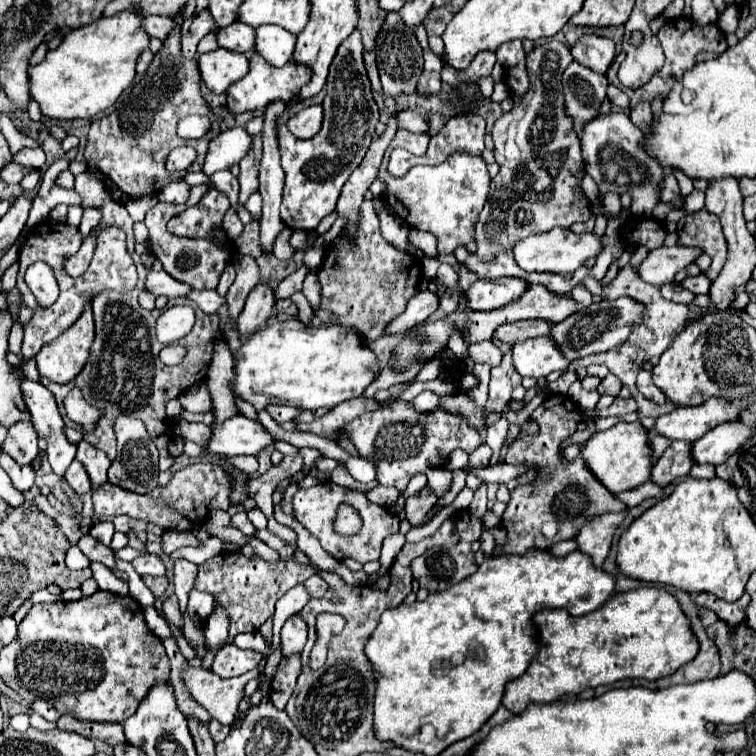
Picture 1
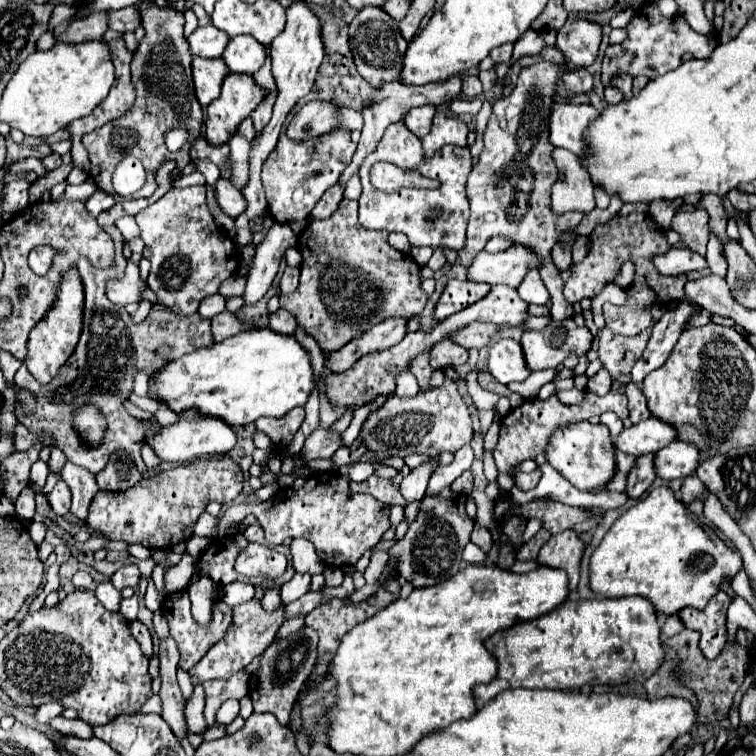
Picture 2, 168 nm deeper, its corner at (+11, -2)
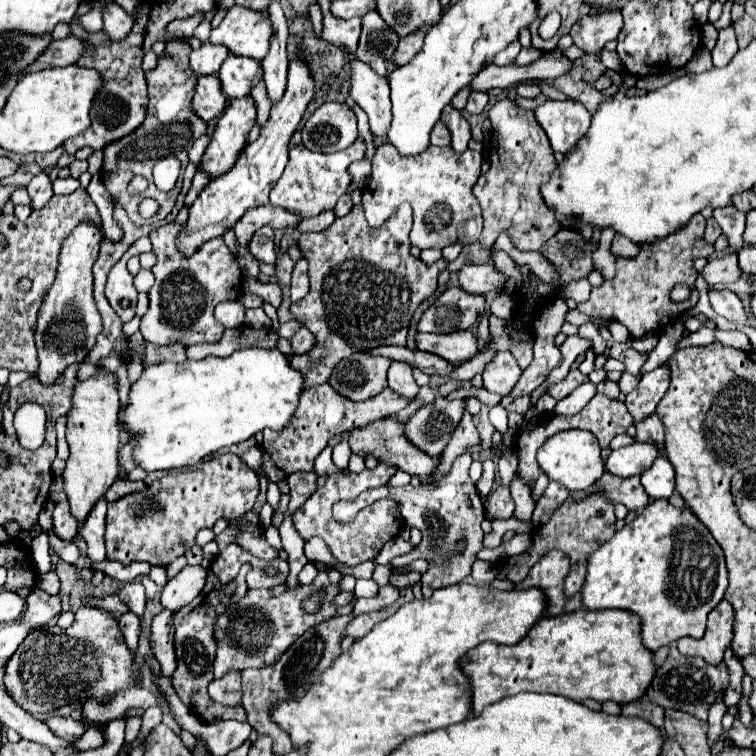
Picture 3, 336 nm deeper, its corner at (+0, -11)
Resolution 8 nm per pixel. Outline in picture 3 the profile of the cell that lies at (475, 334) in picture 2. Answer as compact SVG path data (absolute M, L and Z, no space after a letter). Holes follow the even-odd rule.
M469 328L451 334L417 334L417 348L433 352L453 364L463 364L479 352L477 336Z

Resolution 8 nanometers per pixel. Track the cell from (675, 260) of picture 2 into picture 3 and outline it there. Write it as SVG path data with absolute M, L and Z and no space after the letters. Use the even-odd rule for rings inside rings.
M721 256L721 258L711 258L707 266L701 270L701 276L709 286L725 286L731 284L739 278L741 268L737 262L737 256Z

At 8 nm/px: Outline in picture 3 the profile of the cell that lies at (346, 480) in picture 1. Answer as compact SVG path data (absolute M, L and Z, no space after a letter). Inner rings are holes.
M467 452L467 454L459 456L459 460L455 460L451 472L435 486L433 484L421 484L417 488L413 488L413 486L401 486L401 488L379 486L379 488L365 490L357 500L340 500L335 503L333 506L334 518L339 522L347 523L354 519L361 508L373 504L379 498L397 500L405 522L411 526L417 526L421 530L423 538L409 554L403 554L401 558L395 558L395 560L425 558L429 562L429 570L421 576L423 596L427 598L437 588L463 582L471 574L471 566L477 558L477 552L483 548L481 522L485 518L485 510L483 510L483 500L481 500L475 484L469 478L469 466L471 466L471 454ZM459 542L465 542L463 550L457 548Z

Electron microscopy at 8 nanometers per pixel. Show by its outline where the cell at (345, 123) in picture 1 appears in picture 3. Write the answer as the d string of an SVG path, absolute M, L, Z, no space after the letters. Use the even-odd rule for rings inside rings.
M297 144L289 150L289 162L283 176L277 180L275 188L271 190L271 204L289 210L291 214L299 216L301 220L315 218L325 210L333 210L337 200L347 190L351 176L347 172L349 164L363 160L365 148L347 148L333 154L321 154L307 150L303 144Z

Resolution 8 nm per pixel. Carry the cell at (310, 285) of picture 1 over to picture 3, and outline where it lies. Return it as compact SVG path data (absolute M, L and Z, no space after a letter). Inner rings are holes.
M303 258L295 264L295 270L293 270L293 280L291 280L291 300L293 302L301 300L309 292L309 274L307 272L309 272L307 260Z

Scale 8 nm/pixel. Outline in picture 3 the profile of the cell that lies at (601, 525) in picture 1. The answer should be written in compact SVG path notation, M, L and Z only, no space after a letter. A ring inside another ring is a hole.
M551 550L535 564L535 568L531 568L529 576L523 582L519 582L517 588L529 588L529 586L541 588L549 600L545 610L547 616L579 610L583 606L581 602L583 596L577 592L575 596L567 598L563 592L563 584L569 570L571 570L571 560L567 560L567 554Z

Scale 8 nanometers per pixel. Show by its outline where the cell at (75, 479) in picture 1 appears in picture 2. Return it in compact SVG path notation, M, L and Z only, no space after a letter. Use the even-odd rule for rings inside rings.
M58 481L48 495L48 503L56 515L66 515L70 511L70 491L62 481Z

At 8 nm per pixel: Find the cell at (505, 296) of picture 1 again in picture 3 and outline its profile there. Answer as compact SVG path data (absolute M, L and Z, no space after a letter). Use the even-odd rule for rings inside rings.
M447 288L439 300L423 314L417 330L447 334L465 330L485 312L485 296L467 294L463 288Z

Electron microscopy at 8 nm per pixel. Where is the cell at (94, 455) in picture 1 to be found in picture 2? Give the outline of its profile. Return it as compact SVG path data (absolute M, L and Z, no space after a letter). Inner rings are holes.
M66 463L60 475L62 475L62 481L70 487L70 493L72 493L70 513L74 517L78 517L82 523L86 523L90 501L94 499L94 495L98 491L94 475L88 469L78 467L74 463Z

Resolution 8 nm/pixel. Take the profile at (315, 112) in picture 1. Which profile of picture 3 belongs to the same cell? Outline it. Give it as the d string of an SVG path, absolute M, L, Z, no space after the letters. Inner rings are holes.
M325 102L303 126L303 144L315 152L345 150L357 138L357 118L347 104Z

